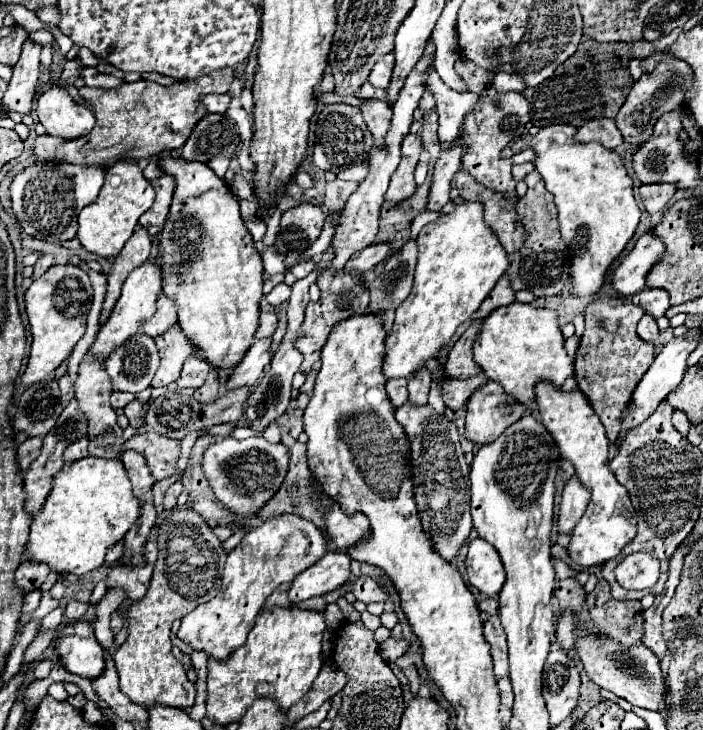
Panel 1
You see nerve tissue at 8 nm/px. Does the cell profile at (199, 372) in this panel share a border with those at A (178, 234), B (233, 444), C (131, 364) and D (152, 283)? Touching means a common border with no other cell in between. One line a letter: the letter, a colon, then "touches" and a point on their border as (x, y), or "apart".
A: touches (205, 360)
B: apart
C: apart
D: apart

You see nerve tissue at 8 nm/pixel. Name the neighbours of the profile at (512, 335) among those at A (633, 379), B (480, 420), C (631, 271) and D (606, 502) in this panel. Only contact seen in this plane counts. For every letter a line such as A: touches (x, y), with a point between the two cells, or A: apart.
A: touches (573, 366)
B: touches (508, 394)
C: apart
D: touches (537, 385)

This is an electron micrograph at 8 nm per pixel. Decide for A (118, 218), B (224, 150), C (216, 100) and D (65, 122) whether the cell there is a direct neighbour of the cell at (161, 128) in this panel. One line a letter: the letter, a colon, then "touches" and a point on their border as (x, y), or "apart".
A: touches (119, 161)
B: touches (192, 130)
C: touches (210, 93)
D: touches (79, 135)

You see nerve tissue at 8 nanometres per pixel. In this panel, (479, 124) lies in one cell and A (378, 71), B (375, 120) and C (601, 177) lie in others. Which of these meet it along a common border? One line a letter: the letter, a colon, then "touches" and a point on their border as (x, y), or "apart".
A: apart
B: apart
C: touches (516, 140)

